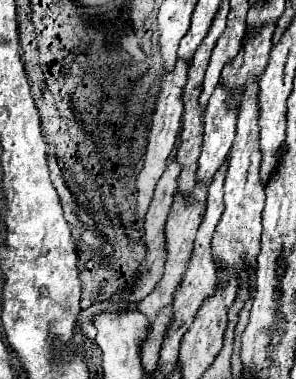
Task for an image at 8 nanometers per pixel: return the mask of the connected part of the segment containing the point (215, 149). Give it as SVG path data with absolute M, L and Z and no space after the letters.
M221 80L209 98L209 108L205 110L205 136L203 136L203 152L199 158L197 182L211 184L217 168L223 164L235 136L237 122L237 104L239 100L229 100L225 96L225 88L221 88Z

